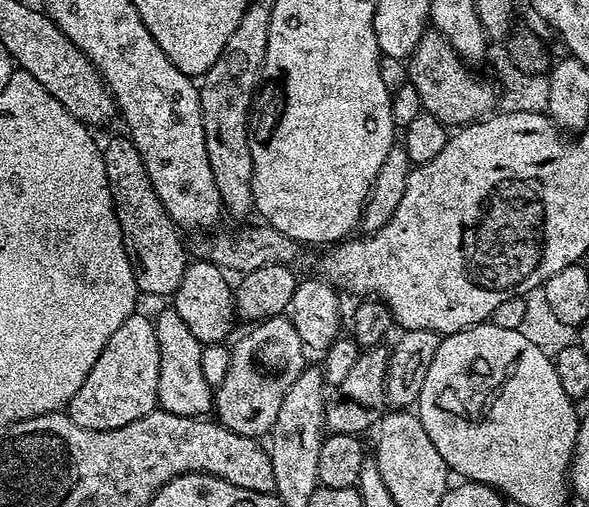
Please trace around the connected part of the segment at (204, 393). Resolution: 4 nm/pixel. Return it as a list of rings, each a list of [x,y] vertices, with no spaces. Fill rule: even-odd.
[[[174,307],[155,314],[154,324],[160,344],[158,371],[158,405],[166,412],[186,417],[203,418],[214,409],[214,386],[202,375],[202,342],[186,327],[182,315]]]

